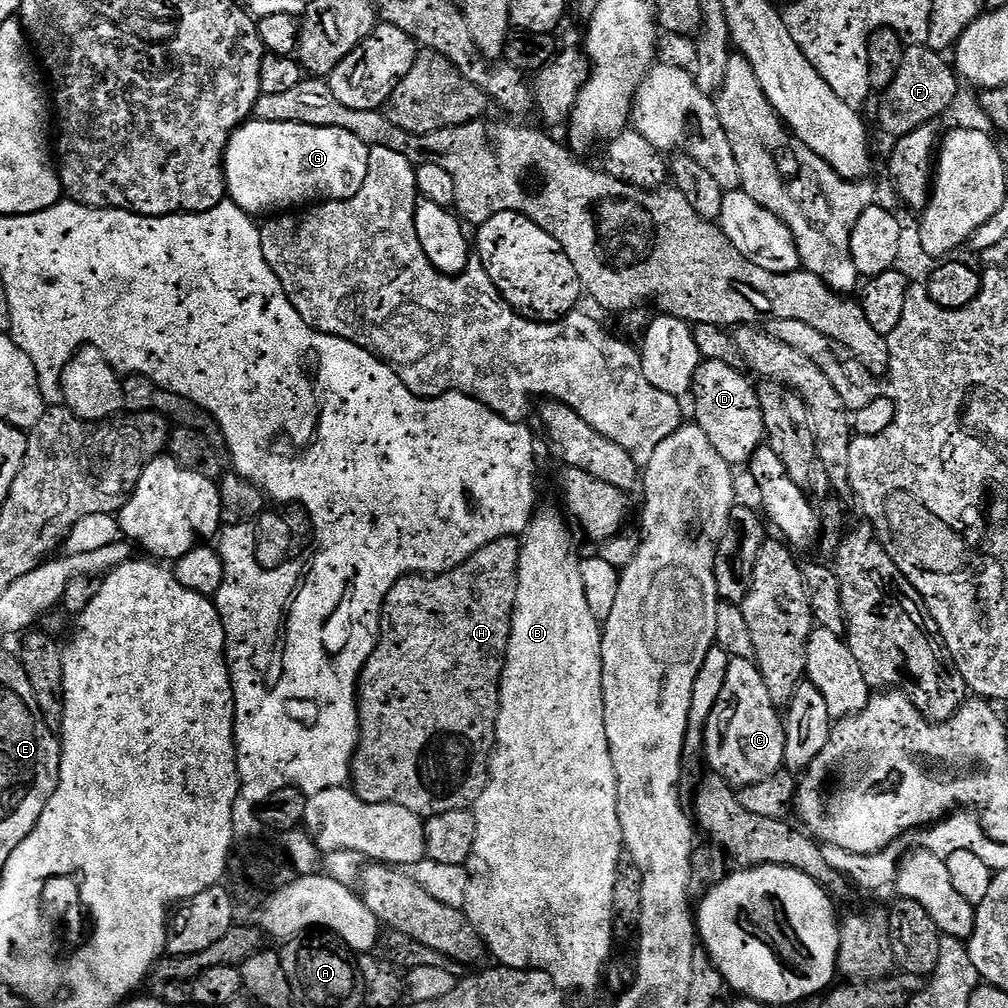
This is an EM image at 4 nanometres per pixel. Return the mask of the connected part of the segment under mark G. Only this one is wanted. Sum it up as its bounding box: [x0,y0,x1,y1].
[224,118,370,218]

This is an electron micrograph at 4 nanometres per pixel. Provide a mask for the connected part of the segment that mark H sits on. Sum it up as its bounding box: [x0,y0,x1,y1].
[350,537,523,818]

